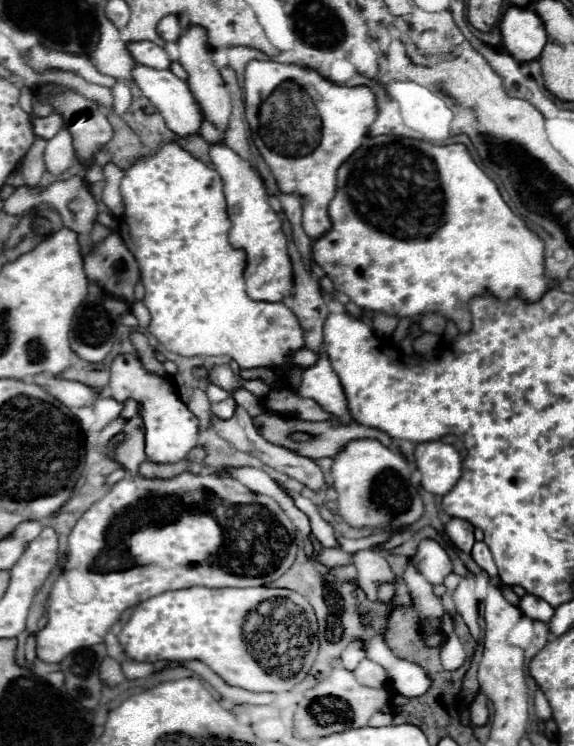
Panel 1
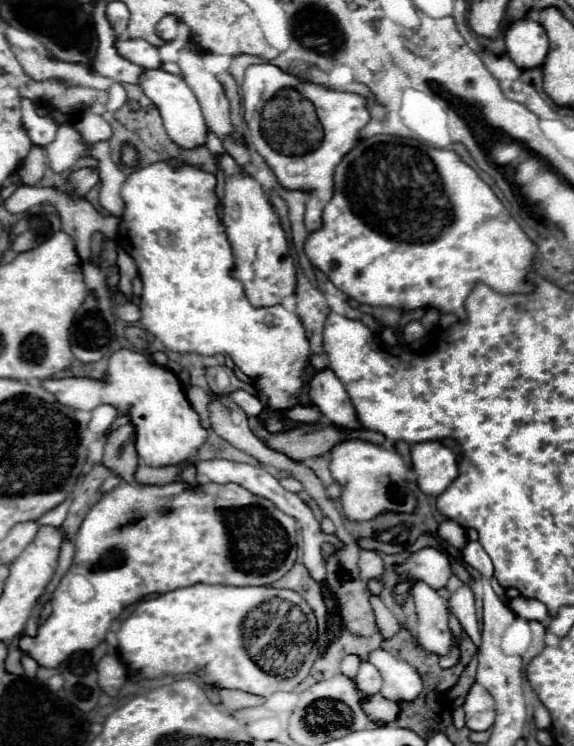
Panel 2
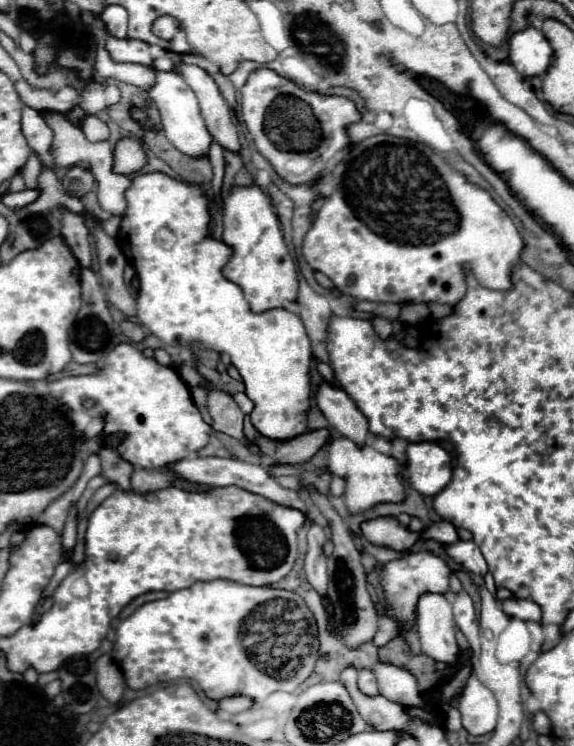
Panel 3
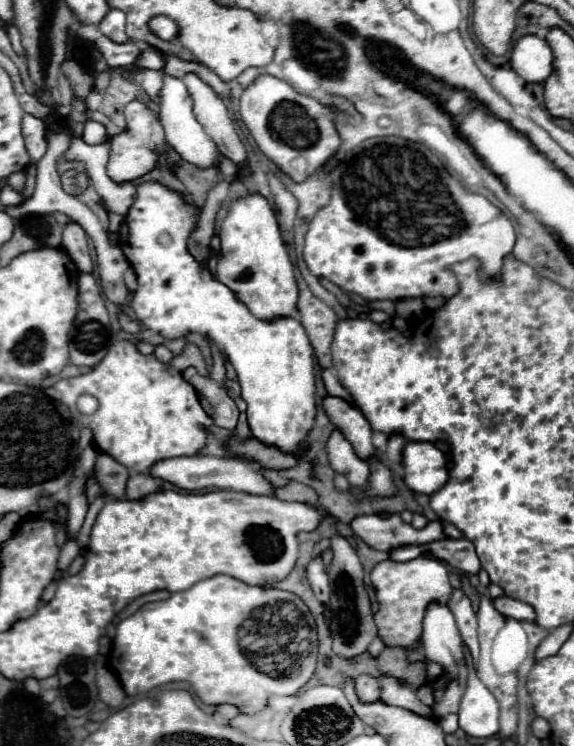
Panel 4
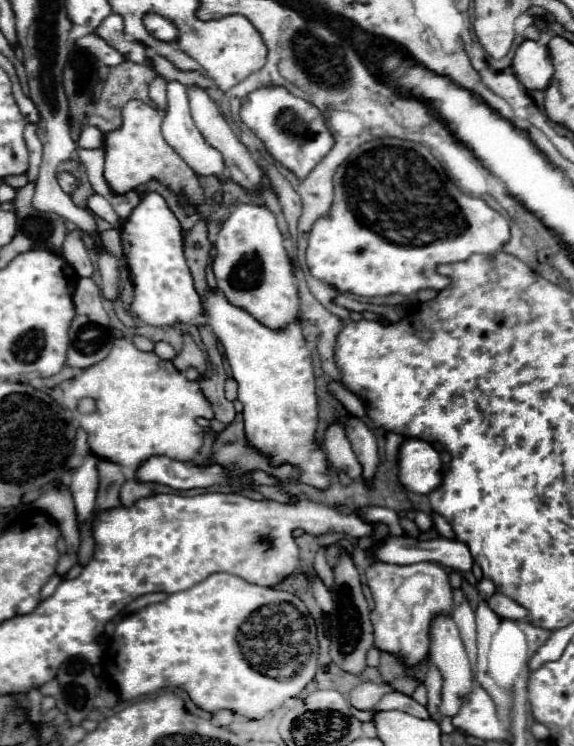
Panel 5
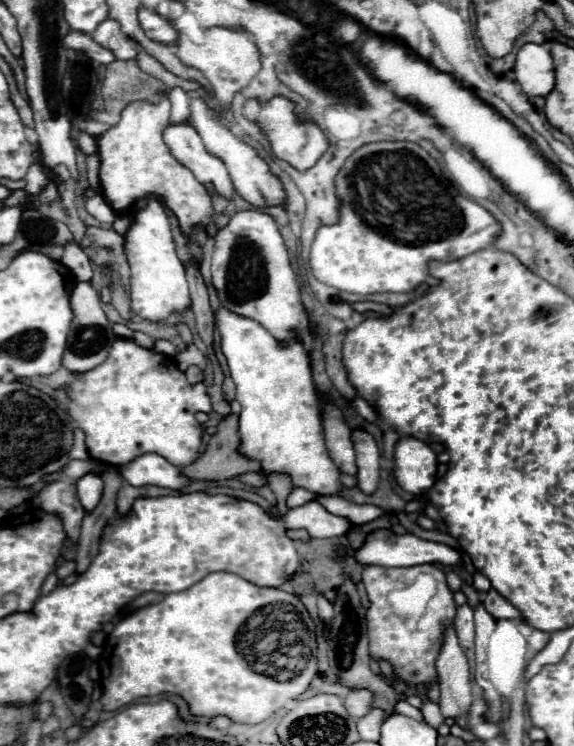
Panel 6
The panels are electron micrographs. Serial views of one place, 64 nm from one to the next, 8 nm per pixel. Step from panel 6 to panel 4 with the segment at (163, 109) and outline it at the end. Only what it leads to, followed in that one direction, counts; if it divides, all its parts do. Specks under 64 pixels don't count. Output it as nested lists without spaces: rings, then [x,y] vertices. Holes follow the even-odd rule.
[[[138,100],[130,102],[124,110],[124,116],[126,116],[128,128],[110,140],[112,150],[110,150],[110,162],[108,162],[108,176],[116,182],[128,182],[144,176],[158,162],[156,152],[166,150],[166,140],[164,140],[164,130],[160,126],[160,120],[146,104]]]

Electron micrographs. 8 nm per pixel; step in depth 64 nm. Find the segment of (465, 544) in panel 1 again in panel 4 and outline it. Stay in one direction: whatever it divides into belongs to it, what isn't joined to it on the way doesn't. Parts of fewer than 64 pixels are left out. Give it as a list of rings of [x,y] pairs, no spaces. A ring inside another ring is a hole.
[[[400,514],[392,516],[358,516],[352,522],[354,534],[358,534],[366,544],[370,544],[376,550],[390,552],[400,546],[420,546],[430,544],[434,540],[448,538],[444,534],[444,526],[440,520],[428,522],[422,530],[412,528],[410,524],[404,524]]]

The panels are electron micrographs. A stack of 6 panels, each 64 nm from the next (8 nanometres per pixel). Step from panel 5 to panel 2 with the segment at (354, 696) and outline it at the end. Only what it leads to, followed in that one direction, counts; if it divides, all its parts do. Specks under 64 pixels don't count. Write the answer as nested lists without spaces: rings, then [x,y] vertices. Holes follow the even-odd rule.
[[[362,662],[356,674],[356,684],[360,690],[364,690],[366,694],[376,694],[380,692],[382,686],[382,676],[380,672],[374,668],[374,664],[370,662]]]

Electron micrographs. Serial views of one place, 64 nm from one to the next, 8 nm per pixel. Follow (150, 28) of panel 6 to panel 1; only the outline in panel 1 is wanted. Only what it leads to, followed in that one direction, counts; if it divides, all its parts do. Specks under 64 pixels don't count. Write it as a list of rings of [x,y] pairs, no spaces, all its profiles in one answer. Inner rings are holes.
[[[164,16],[158,24],[158,32],[166,42],[176,42],[180,38],[180,24],[178,24],[178,16]]]

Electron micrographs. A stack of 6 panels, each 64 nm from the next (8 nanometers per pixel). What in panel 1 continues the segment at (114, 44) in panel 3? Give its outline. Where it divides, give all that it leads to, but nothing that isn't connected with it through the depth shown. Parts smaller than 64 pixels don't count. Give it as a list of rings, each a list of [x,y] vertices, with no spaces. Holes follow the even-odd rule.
[[[132,42],[128,46],[132,58],[138,64],[146,64],[150,68],[170,68],[172,60],[166,56],[164,48],[154,42]]]

